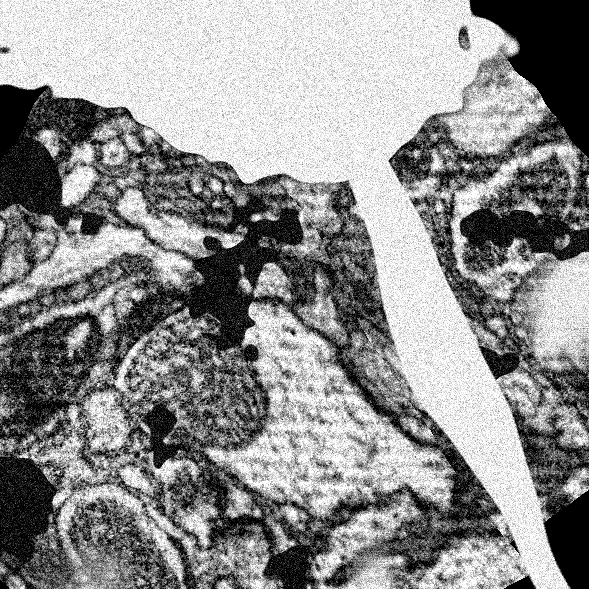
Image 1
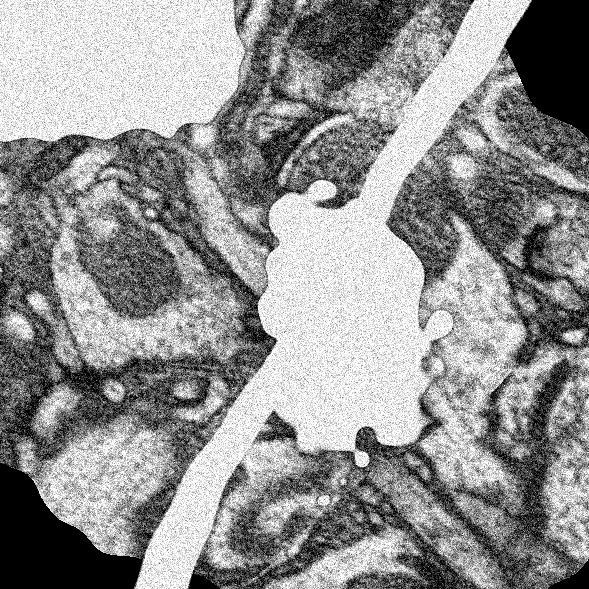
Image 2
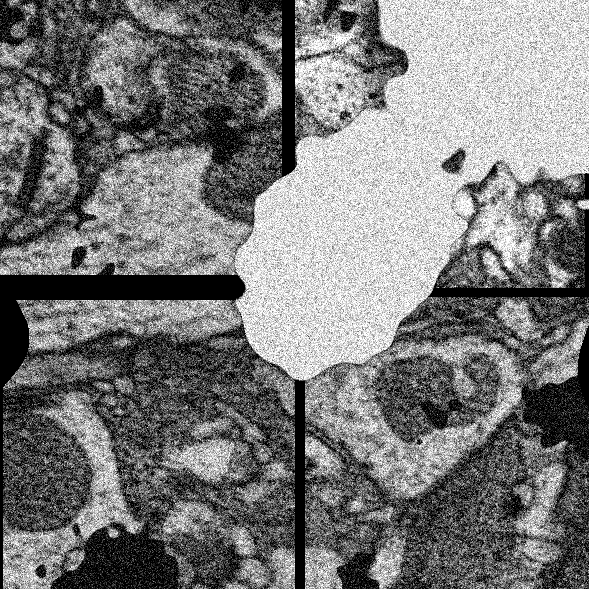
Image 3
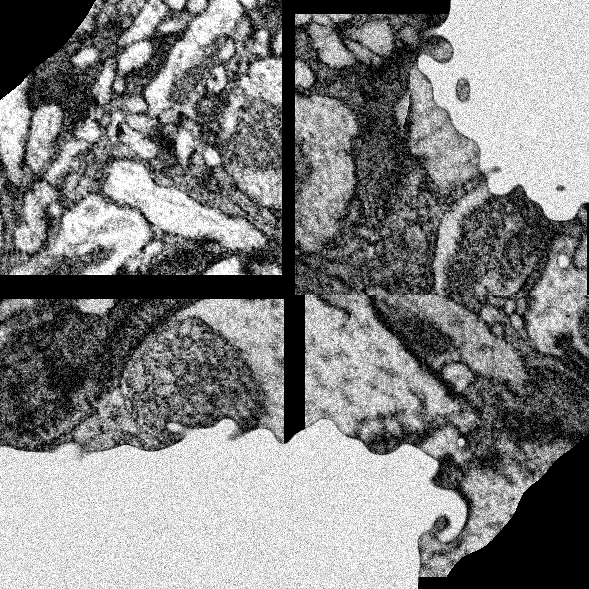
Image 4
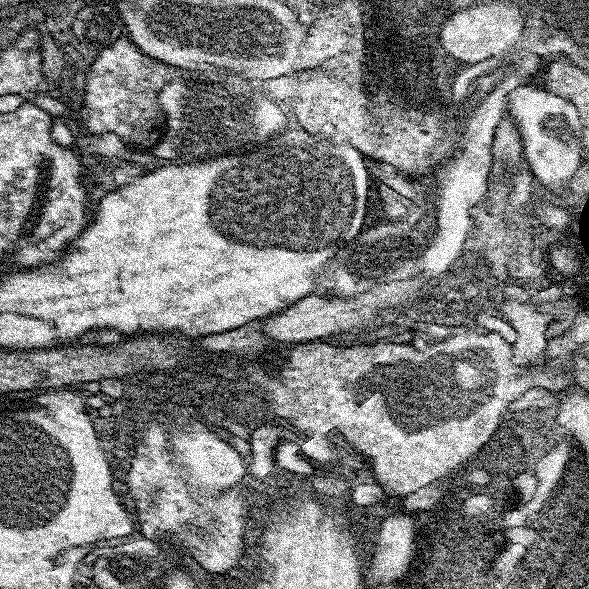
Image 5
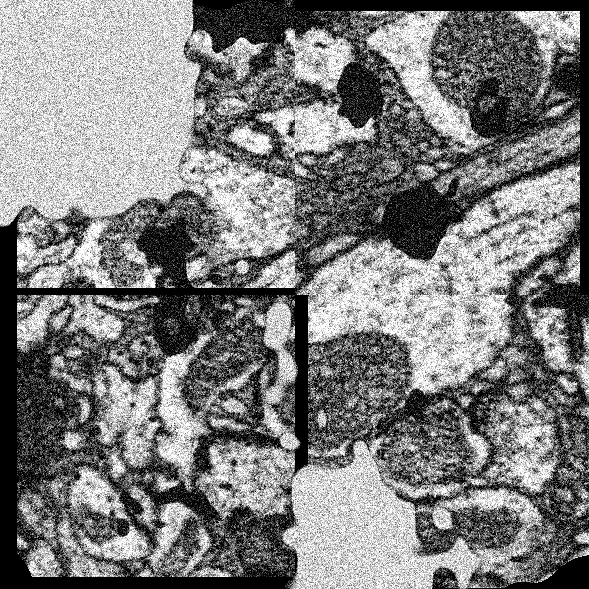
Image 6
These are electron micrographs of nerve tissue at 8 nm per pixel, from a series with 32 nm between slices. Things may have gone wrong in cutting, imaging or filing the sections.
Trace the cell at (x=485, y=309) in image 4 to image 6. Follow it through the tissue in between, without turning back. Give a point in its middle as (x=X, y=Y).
(x=425, y=172)

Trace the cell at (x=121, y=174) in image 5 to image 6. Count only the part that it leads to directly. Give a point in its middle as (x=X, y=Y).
(x=496, y=374)

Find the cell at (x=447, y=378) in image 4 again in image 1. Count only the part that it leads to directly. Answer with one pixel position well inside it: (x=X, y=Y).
(x=421, y=430)

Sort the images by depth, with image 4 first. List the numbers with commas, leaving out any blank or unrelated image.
4, 1, 2, 5, 6, 3

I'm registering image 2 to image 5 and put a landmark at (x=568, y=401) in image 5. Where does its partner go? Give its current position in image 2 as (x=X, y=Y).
(x=15, y=183)

